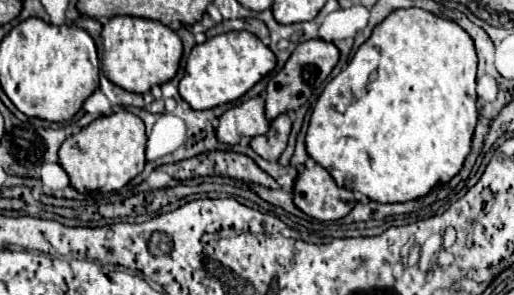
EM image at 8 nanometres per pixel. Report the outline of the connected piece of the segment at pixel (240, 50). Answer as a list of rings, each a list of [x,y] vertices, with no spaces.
[[[227,32],[193,46],[185,74],[179,80],[179,94],[193,110],[207,110],[241,98],[275,68],[275,54],[251,32]]]

